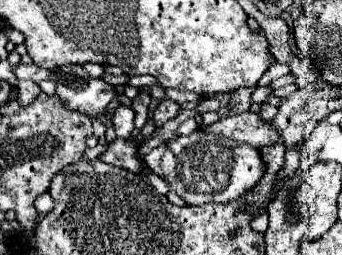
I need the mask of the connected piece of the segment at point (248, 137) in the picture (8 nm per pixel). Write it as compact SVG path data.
M242 113L242 115L232 115L224 117L214 125L198 125L198 131L208 131L216 135L224 135L228 139L234 139L236 143L246 143L252 147L262 147L278 141L278 133L256 113Z

